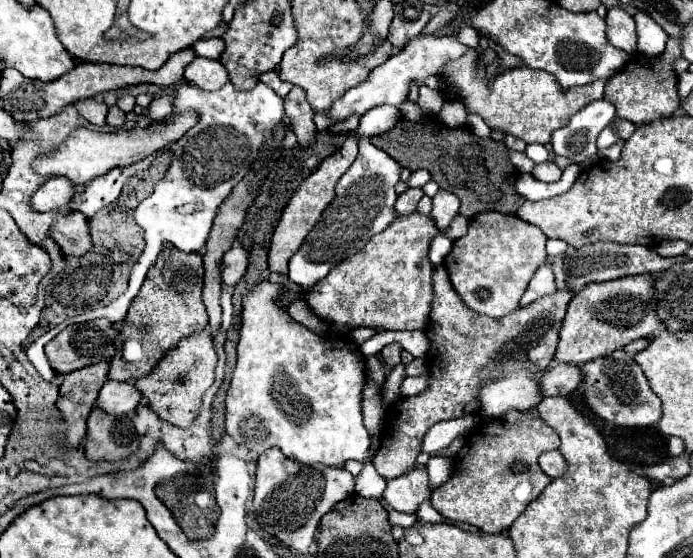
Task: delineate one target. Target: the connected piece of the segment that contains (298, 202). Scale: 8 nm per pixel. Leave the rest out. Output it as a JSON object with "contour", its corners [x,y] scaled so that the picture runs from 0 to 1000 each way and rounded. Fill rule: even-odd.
{"contour":[[[502,244],[496,251],[491,272],[485,272],[473,287],[468,287],[462,294],[462,301],[453,312],[447,312],[433,330],[433,337],[424,344],[424,351],[418,355],[418,362],[413,366],[413,373],[407,380],[407,391],[398,401],[398,412],[395,412],[395,423],[392,423],[392,434],[390,434],[390,452],[387,452],[387,480],[390,480],[390,487],[401,487],[407,495],[416,491],[416,466],[418,466],[418,459],[433,444],[433,437],[444,423],[450,401],[456,401],[462,394],[462,384],[479,362],[485,326],[508,297],[514,276],[517,276],[517,251],[511,244]]]}

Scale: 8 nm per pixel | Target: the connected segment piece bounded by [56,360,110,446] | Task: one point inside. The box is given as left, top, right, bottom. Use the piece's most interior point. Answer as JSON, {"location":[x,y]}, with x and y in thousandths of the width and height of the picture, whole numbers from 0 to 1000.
{"location":[113,703]}

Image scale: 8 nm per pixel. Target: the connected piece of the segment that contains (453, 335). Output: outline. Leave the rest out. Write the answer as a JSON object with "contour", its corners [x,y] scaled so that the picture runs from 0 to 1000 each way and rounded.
{"contour":[[[638,473],[626,477],[623,509],[626,538],[620,548],[620,581],[615,588],[615,602],[620,606],[618,634],[623,634],[618,642],[623,667],[620,692],[600,710],[586,710],[569,720],[557,735],[557,742],[569,746],[557,749],[548,778],[551,796],[537,824],[543,846],[554,860],[583,853],[600,835],[609,785],[623,760],[644,749],[652,753],[684,742],[693,692],[704,677],[719,677],[722,670],[730,670],[745,656],[756,656],[759,649],[771,649],[779,659],[794,656],[805,624],[805,599],[811,588],[817,548],[828,534],[825,520],[805,520],[802,527],[782,530],[765,548],[742,556],[727,570],[704,570],[670,548]]]}

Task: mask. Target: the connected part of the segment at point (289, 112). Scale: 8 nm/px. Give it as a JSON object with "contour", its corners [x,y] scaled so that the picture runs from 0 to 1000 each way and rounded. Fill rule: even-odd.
{"contour":[[[424,154],[418,168],[410,176],[410,194],[413,194],[413,215],[421,222],[433,262],[444,265],[456,251],[459,233],[453,222],[453,197],[444,190],[439,165]]]}

